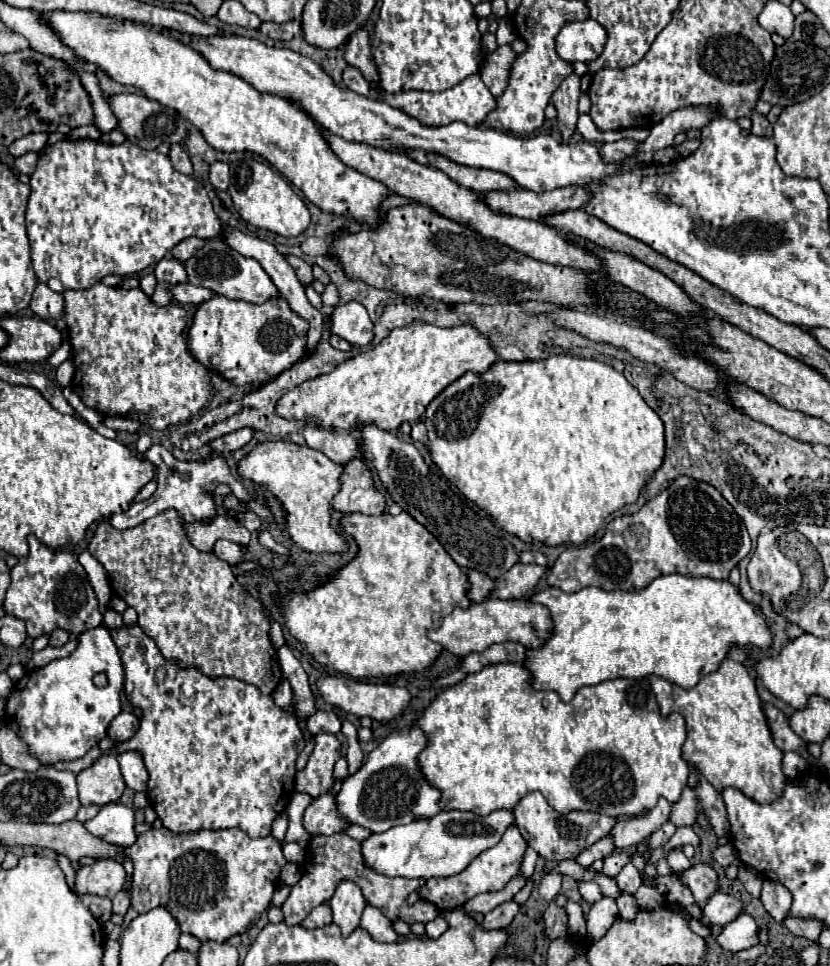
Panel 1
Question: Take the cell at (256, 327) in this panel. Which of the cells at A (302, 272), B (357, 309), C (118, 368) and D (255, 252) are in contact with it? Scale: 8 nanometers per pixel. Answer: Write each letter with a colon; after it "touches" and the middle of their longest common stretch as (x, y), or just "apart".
A: apart
B: apart
C: touches (194, 357)
D: touches (299, 317)

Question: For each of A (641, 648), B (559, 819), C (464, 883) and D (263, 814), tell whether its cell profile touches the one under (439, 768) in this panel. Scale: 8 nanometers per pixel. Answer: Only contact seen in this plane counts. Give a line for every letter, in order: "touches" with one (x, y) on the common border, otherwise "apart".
A: touches (579, 688)
B: touches (559, 811)
C: apart
D: apart

